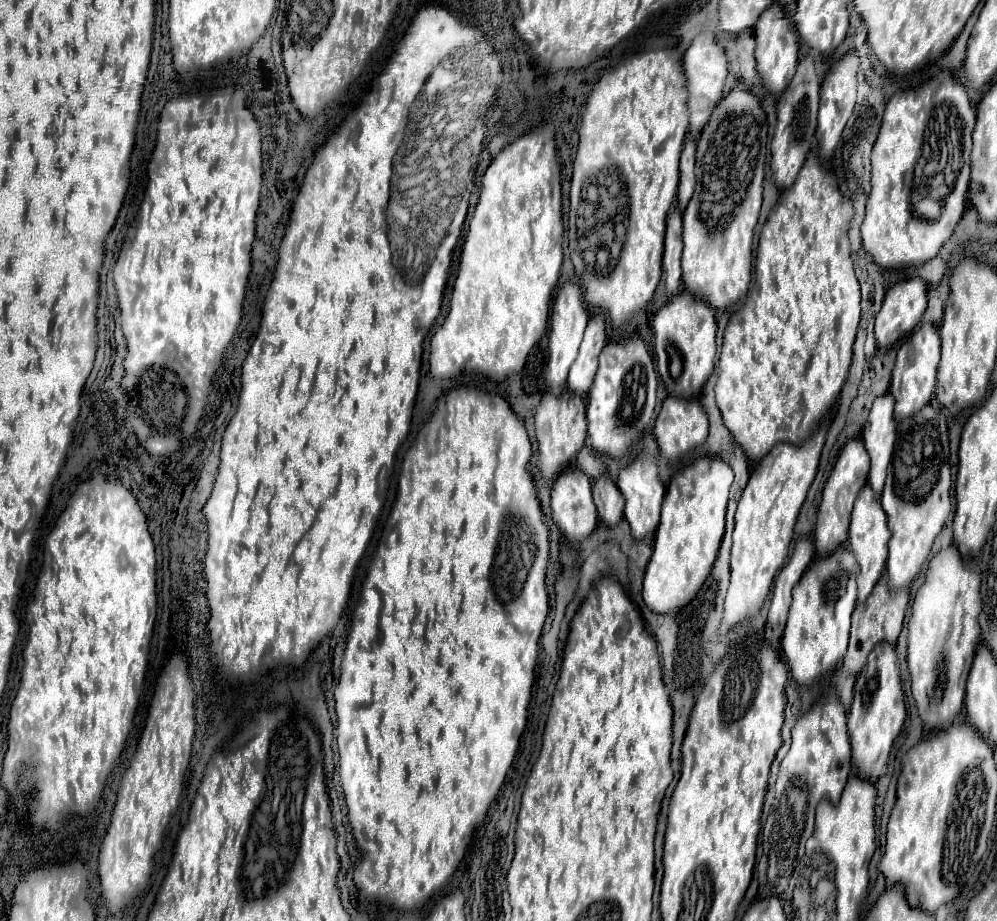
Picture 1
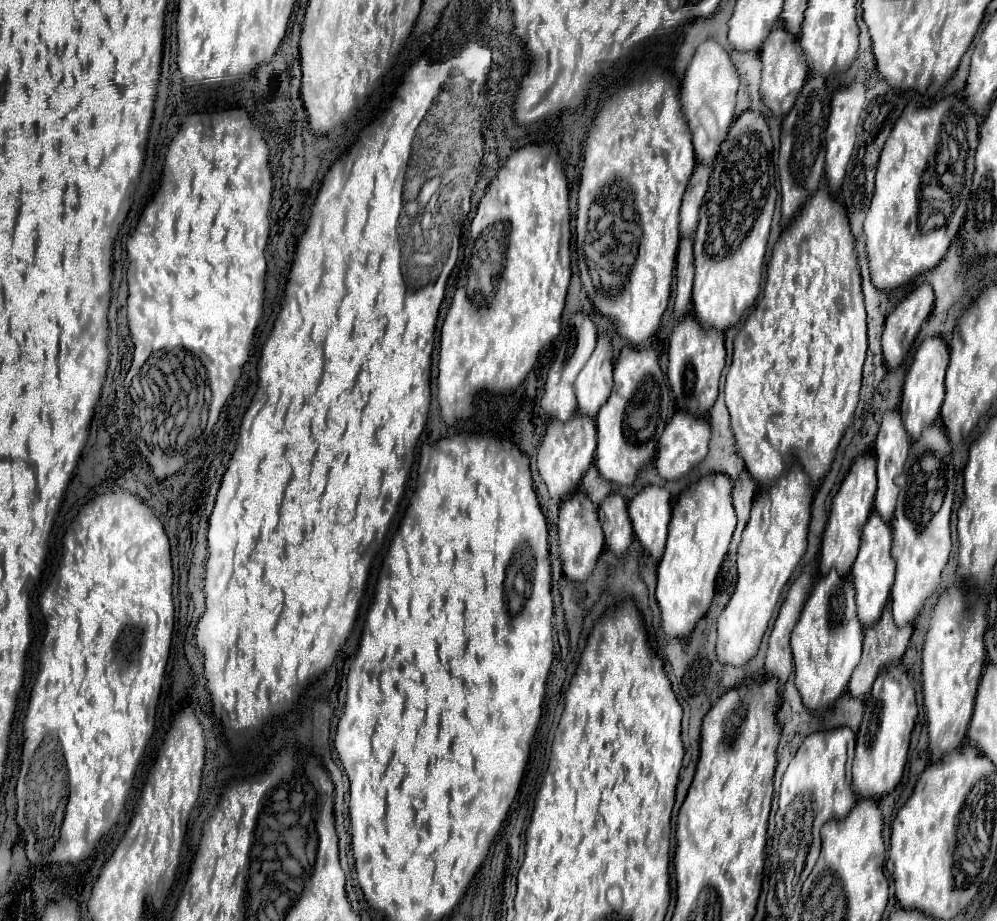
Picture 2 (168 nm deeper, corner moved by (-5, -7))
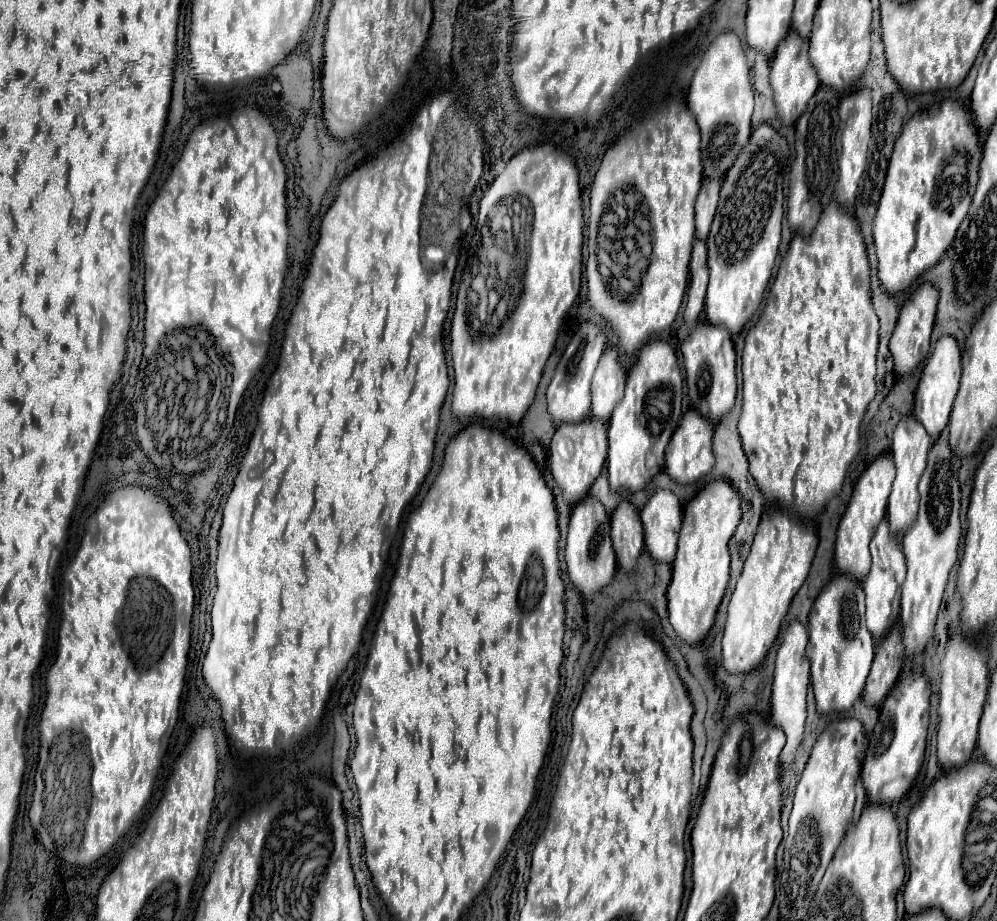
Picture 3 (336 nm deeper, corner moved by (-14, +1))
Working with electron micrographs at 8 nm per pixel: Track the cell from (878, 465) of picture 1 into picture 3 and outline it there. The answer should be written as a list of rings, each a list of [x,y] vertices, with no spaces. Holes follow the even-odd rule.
[[[909,414],[905,418],[901,418],[893,430],[893,460],[897,466],[897,476],[891,488],[891,496],[889,496],[889,504],[887,504],[887,520],[891,524],[891,532],[895,534],[903,534],[907,532],[907,528],[911,526],[911,520],[915,520],[917,516],[917,504],[919,504],[919,494],[917,494],[917,482],[923,474],[925,468],[925,460],[927,460],[927,450],[933,444],[931,436],[923,430],[923,426]]]

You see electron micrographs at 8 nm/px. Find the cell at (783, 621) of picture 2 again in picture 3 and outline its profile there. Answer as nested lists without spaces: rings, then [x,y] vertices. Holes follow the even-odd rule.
[[[795,620],[789,624],[775,660],[775,680],[773,680],[773,696],[771,696],[771,720],[775,726],[783,728],[787,736],[787,744],[781,752],[781,764],[791,766],[793,758],[797,754],[797,748],[803,740],[803,726],[805,726],[805,696],[809,686],[809,658],[805,654],[807,646],[807,628]]]

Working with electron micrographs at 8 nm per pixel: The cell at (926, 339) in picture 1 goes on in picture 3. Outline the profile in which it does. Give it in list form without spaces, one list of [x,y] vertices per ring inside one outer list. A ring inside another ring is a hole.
[[[941,336],[923,368],[923,374],[915,392],[915,406],[913,406],[913,416],[923,424],[923,428],[933,440],[939,438],[941,430],[949,422],[951,406],[959,389],[959,376],[961,376],[961,352],[957,341],[953,336]]]

